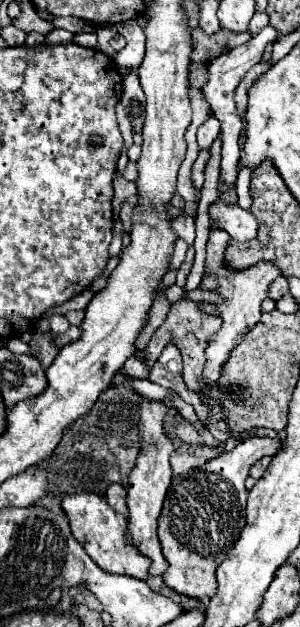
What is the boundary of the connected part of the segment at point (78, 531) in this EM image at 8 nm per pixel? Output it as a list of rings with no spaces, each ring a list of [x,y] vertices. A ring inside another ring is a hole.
[[[70,494],[62,500],[62,510],[68,516],[70,528],[74,538],[84,546],[88,556],[104,570],[112,574],[126,574],[138,580],[148,578],[148,570],[152,566],[152,560],[140,554],[136,546],[128,540],[128,520],[114,512],[108,502],[96,494]]]

